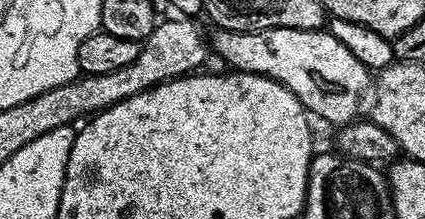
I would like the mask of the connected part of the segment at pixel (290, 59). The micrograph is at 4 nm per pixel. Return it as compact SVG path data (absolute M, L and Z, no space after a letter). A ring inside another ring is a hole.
M272 27L266 31L223 31L220 29L214 30L211 35L211 47L214 52L221 54L221 59L225 63L230 63L228 66L234 71L246 71L252 75L262 75L268 79L273 79L277 83L282 83L283 86L295 93L297 100L305 106L306 112L310 116L316 117L318 115L321 119L326 119L329 123L337 123L336 125L348 125L358 118L357 110L361 107L361 98L365 95L365 90L370 90L371 79L369 83L369 75L371 75L370 68L363 65L363 61L359 61L359 57L355 57L355 53L351 53L351 49L347 49L347 45L343 45L343 41L339 41L333 36L332 30L318 29L316 31L304 31L303 29L283 29L282 27Z

